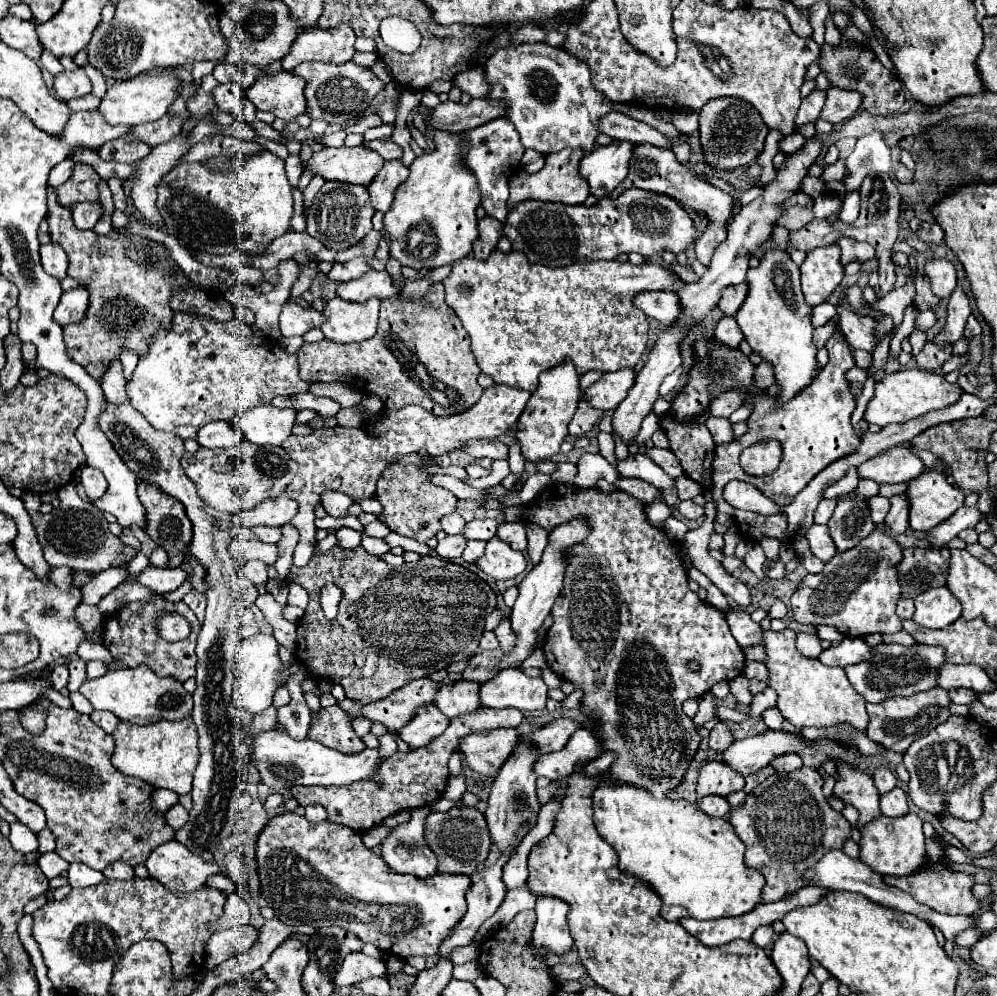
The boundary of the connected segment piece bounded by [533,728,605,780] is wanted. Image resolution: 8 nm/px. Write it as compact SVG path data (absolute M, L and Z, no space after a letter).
M579 728L569 738L567 746L555 754L543 754L535 760L533 772L549 780L569 776L577 764L585 764L601 756L605 750L591 728Z

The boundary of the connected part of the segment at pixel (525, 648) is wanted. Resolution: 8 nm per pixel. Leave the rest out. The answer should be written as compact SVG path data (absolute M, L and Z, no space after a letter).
M579 518L555 528L555 532L549 534L549 546L543 552L539 566L535 566L531 572L527 572L523 582L519 584L519 596L517 596L517 602L511 610L511 624L513 624L513 632L517 636L517 644L513 650L509 650L501 656L501 660L497 662L497 670L519 668L523 664L523 660L535 650L537 630L541 628L543 620L549 616L555 598L559 596L559 592L563 588L563 574L565 574L565 566L567 566L565 550L577 542L583 542L583 538L587 538L587 534L589 534L589 528L587 528L585 520L579 520Z

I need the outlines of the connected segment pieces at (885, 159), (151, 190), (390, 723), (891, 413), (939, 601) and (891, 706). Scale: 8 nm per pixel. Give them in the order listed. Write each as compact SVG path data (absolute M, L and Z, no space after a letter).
M871 132L863 138L857 140L857 146L853 154L847 158L847 168L849 176L843 180L847 190L859 188L863 178L869 172L891 172L893 162L891 162L891 150L883 142L881 132Z
M183 130L169 142L163 142L159 146L151 148L151 154L147 154L143 160L135 162L133 178L135 182L131 184L131 200L141 214L151 220L157 228L163 228L163 218L157 212L155 198L157 198L157 186L165 174L169 174L181 158L187 154L187 138L191 134L189 130Z
M419 678L419 682L409 682L403 690L391 694L391 698L383 698L383 702L371 702L361 708L361 716L371 722L381 722L389 730L399 730L399 726L407 724L411 714L425 702L433 702L439 690L439 682L429 678Z
M903 368L891 374L885 374L877 384L875 384L875 394L867 404L865 410L865 422L877 424L877 426L887 426L893 422L907 422L911 418L923 416L931 410L941 410L959 400L959 394L963 390L959 384L949 384L941 374L921 370L921 368Z
M943 586L931 588L915 598L913 622L925 628L947 628L961 616L959 600Z
M935 688L929 692L919 692L909 698L887 698L885 702L879 704L867 704L867 714L869 714L869 726L867 726L867 736L869 740L885 746L887 750L905 754L907 748L939 724L943 724L951 714L949 714L949 702L947 700L947 690Z

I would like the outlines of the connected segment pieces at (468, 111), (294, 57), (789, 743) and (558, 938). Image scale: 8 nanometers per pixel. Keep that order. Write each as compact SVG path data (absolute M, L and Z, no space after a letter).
M471 100L469 104L455 104L455 102L443 102L433 110L433 116L429 120L429 126L439 130L469 130L475 126L481 126L483 122L489 122L493 118L505 116L505 104L499 100Z
M337 26L331 30L323 28L311 28L301 32L289 54L281 60L285 72L293 72L293 68L307 60L319 60L319 62L331 62L331 64L343 64L351 60L355 54L355 34L347 26Z
M767 730L757 736L735 740L719 756L719 760L725 762L735 772L747 776L765 768L771 762L771 758L795 752L797 748L813 748L813 746L811 742L801 740L799 734L789 734L783 730Z
M537 898L537 922L533 928L533 946L545 948L555 956L565 956L573 948L573 938L567 926L569 906L557 898Z

